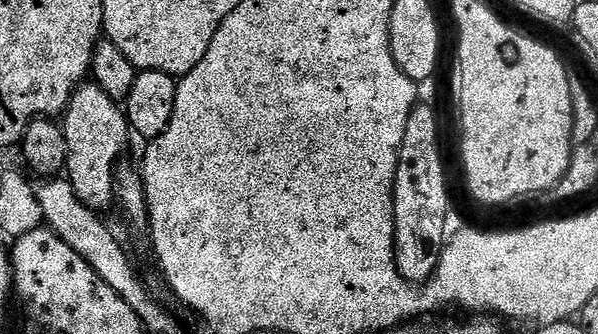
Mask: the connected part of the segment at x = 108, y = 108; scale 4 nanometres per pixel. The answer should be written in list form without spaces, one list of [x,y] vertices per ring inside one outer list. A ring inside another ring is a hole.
[[[83,83],[71,94],[65,112],[61,117],[63,134],[69,143],[69,155],[67,156],[67,168],[65,170],[66,180],[71,182],[73,191],[77,193],[77,199],[94,211],[103,211],[108,204],[112,204],[115,196],[115,166],[120,164],[123,148],[127,145],[129,138],[129,126],[127,124],[126,112],[121,108],[120,102],[109,99],[101,87],[94,83]]]

